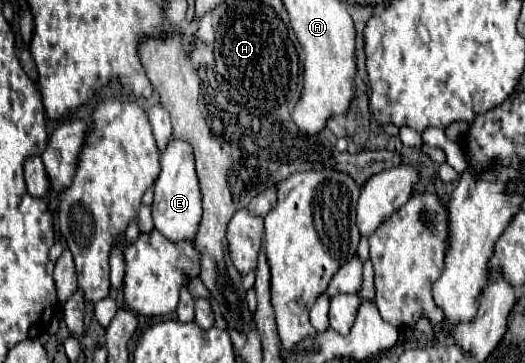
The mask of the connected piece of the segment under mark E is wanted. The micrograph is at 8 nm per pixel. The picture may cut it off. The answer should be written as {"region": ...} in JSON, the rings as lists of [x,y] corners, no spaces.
{"region":[[[171,139],[167,151],[163,151],[161,155],[161,173],[153,189],[155,189],[155,199],[151,205],[151,215],[153,215],[155,229],[171,243],[191,239],[191,235],[195,235],[195,227],[199,225],[201,191],[199,191],[199,181],[195,175],[195,159],[191,155],[189,143]]]}

